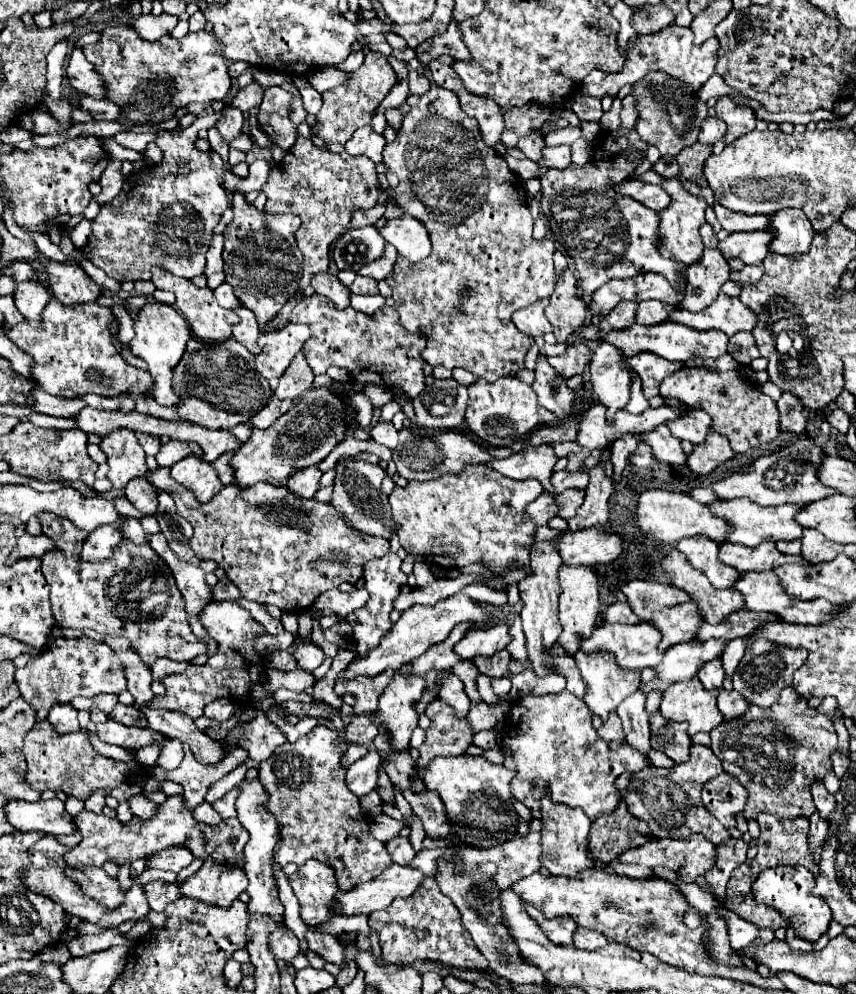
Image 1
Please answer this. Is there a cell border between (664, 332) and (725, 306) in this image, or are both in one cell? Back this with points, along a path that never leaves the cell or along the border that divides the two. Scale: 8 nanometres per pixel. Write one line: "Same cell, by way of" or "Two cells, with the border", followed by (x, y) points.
Two cells, with the border (668, 320), (687, 325), (698, 331), (722, 331), (729, 338)

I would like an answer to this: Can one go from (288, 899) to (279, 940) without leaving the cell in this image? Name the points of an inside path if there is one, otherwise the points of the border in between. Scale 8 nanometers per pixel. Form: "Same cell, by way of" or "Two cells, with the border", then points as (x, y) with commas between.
Two cells, with the border (285, 927), (290, 929), (298, 937), (300, 941), (301, 952)

